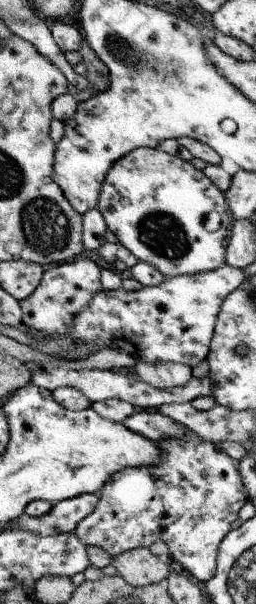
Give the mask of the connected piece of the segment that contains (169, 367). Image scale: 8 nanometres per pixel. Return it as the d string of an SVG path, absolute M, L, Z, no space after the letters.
M137 361L135 363L136 373L143 382L158 389L172 389L172 387L184 387L190 377L193 377L191 368L182 363L146 363Z

